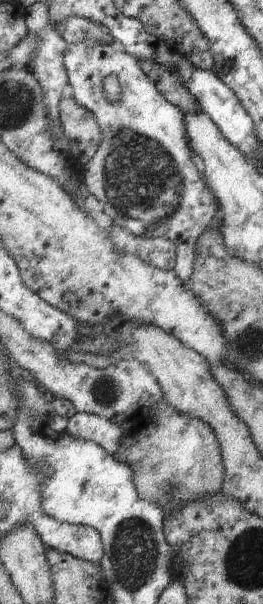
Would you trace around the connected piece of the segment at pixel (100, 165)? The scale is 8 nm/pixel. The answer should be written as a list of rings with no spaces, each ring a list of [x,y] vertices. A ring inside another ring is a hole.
[[[94,40],[68,44],[63,53],[63,62],[68,84],[73,88],[73,98],[77,104],[95,115],[102,132],[97,152],[84,164],[83,186],[89,194],[105,204],[105,216],[111,216],[115,226],[123,226],[137,236],[163,237],[173,242],[176,246],[173,272],[181,280],[189,279],[193,272],[198,238],[211,228],[222,234],[224,214],[216,196],[206,187],[192,161],[192,150],[184,126],[184,112],[160,93],[156,84],[141,70],[138,59],[127,52],[116,51],[111,44],[104,45]],[[109,75],[115,75],[121,85],[122,99],[119,103],[105,98],[102,80]]]

